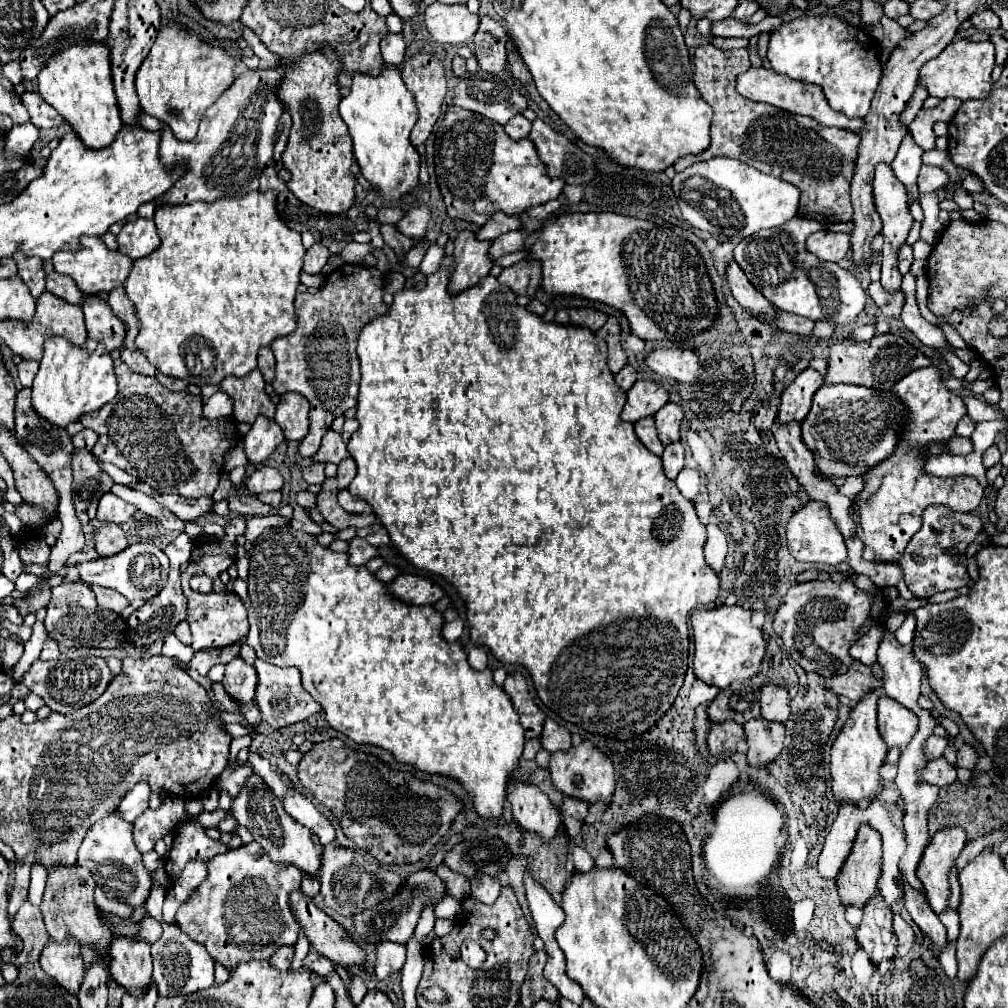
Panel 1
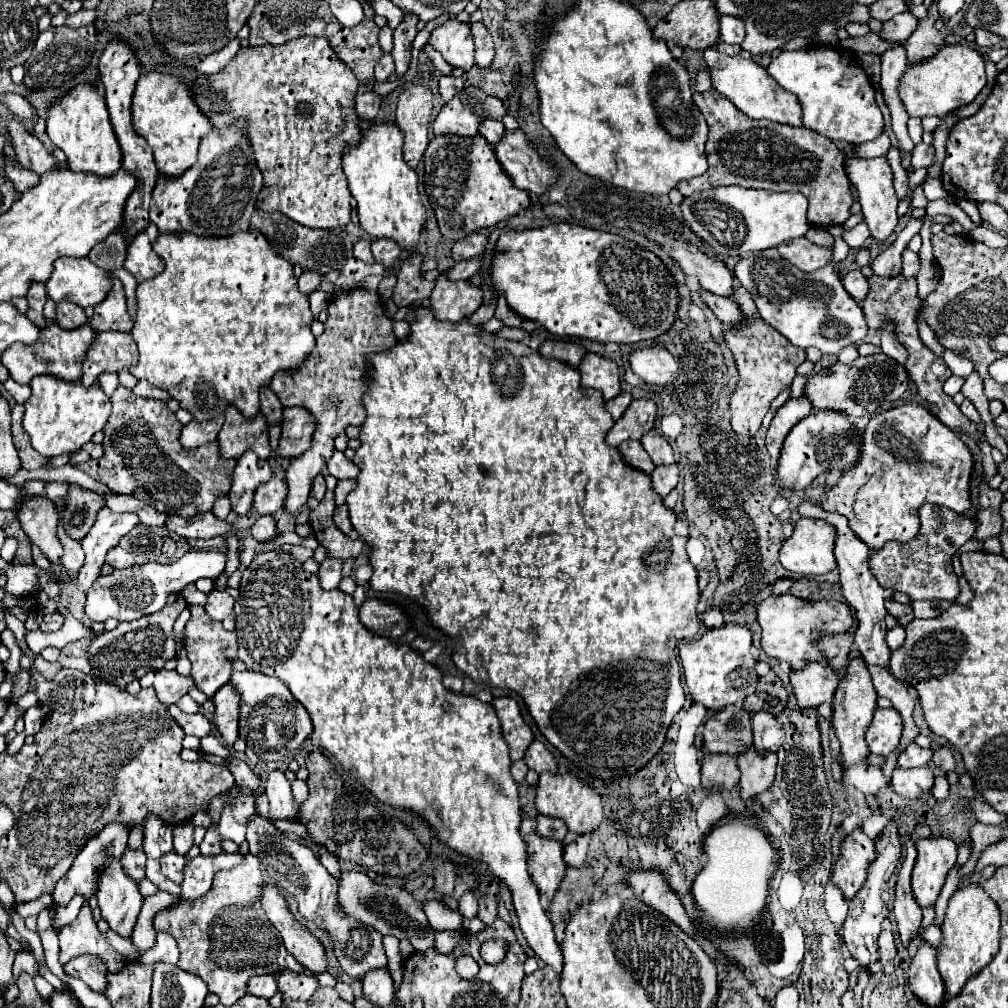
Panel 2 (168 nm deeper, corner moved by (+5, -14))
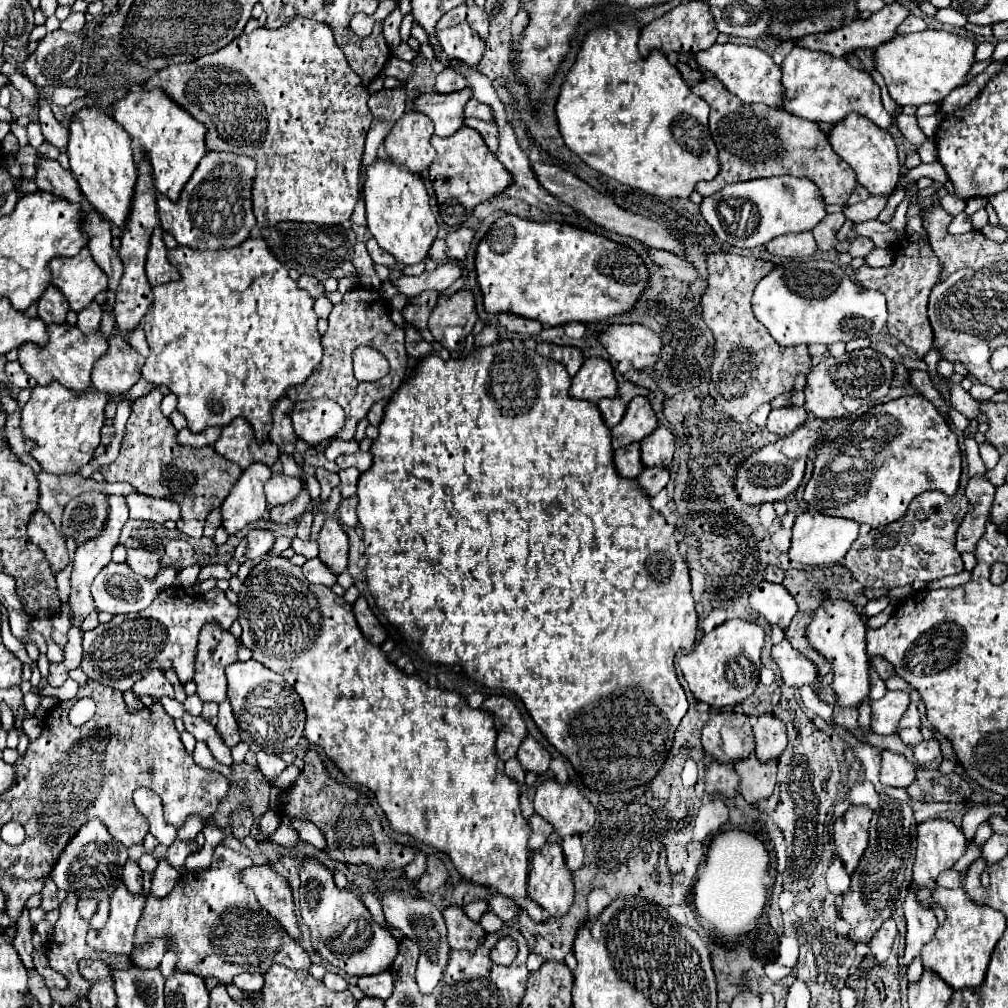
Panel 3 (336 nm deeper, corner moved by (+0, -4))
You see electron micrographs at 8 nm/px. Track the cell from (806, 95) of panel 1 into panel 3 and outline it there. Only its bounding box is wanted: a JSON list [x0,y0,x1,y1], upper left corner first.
[695,43,785,109]

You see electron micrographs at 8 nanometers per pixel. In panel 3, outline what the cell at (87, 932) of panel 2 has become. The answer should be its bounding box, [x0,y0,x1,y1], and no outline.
[47,893,133,1005]

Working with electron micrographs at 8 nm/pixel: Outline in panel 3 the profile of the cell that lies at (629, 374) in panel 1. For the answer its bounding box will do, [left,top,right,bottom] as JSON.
[599,397,627,427]

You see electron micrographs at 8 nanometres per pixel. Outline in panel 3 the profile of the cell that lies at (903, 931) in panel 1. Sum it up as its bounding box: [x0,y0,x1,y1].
[869,919,897,963]

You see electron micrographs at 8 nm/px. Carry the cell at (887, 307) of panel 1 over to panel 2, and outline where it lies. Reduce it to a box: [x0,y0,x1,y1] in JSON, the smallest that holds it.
[842,271,868,303]

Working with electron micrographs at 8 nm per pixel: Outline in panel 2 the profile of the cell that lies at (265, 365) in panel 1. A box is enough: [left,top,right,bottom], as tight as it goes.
[260,389,284,425]

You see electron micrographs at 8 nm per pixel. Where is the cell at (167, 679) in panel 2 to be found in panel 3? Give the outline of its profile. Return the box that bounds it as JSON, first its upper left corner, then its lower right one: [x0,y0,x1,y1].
[133,669,173,699]

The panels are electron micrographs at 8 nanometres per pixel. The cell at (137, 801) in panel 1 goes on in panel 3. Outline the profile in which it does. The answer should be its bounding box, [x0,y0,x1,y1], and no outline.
[53,819,127,899]

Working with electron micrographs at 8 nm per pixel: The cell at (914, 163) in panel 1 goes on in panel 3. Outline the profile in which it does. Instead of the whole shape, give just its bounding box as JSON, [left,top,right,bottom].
[897,15,927,35]

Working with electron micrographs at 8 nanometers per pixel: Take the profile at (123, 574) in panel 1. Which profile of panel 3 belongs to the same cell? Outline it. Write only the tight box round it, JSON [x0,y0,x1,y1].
[91,563,181,613]

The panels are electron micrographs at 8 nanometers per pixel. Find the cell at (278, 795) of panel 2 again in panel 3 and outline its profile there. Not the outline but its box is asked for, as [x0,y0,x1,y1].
[257,751,287,779]

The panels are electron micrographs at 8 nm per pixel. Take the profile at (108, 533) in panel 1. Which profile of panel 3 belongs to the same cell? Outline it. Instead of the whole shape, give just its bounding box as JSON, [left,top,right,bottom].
[127,549,161,579]

